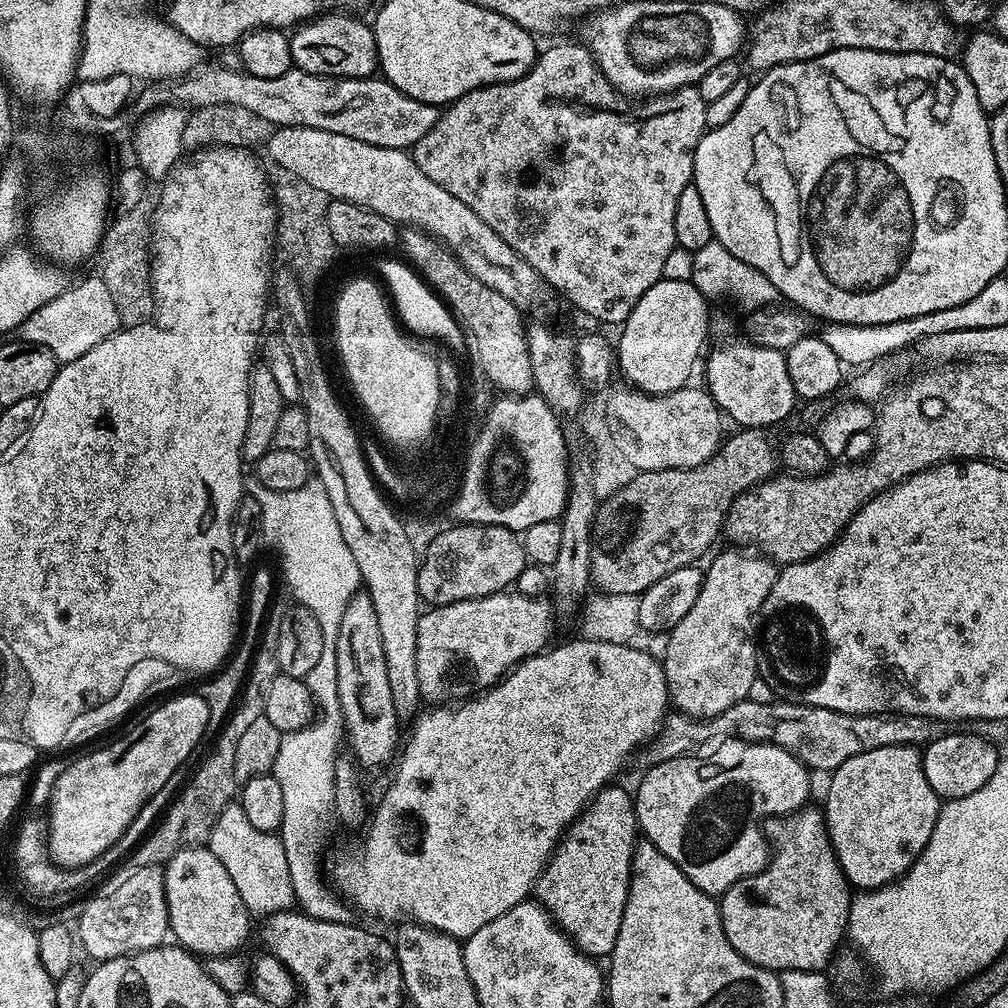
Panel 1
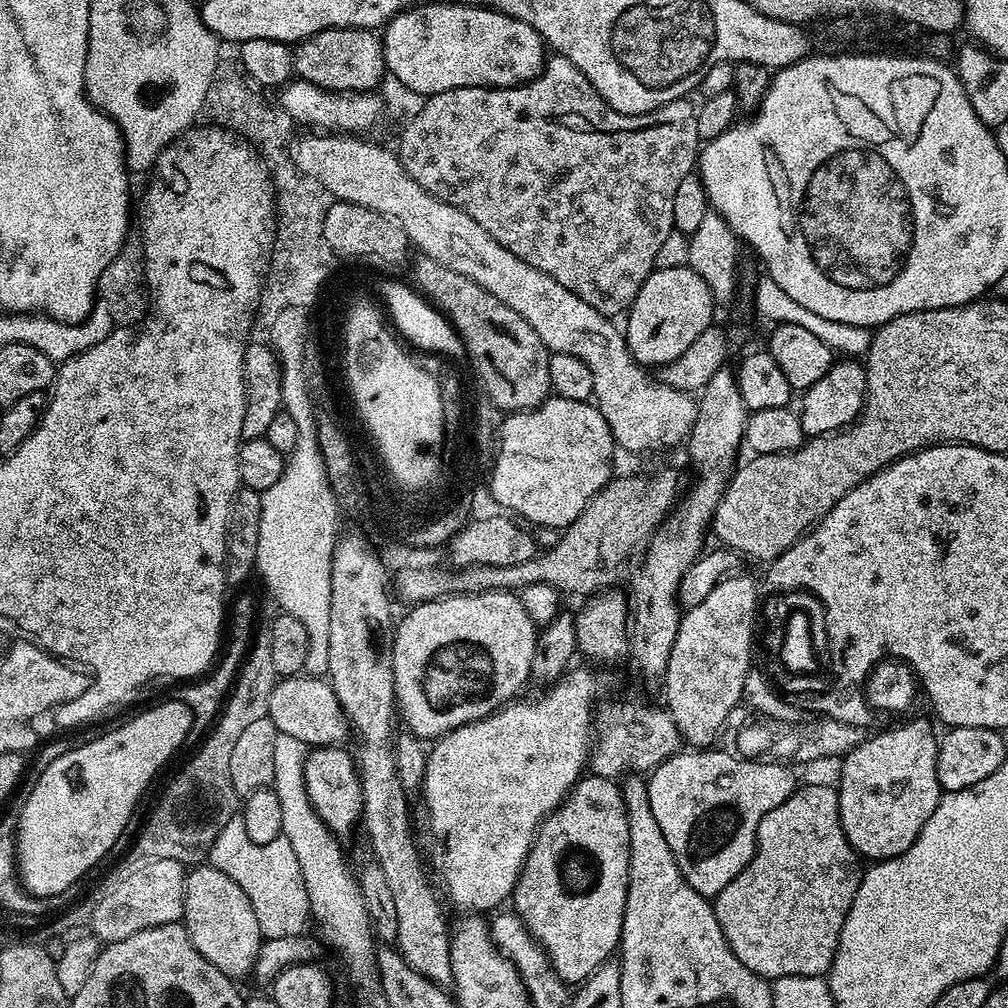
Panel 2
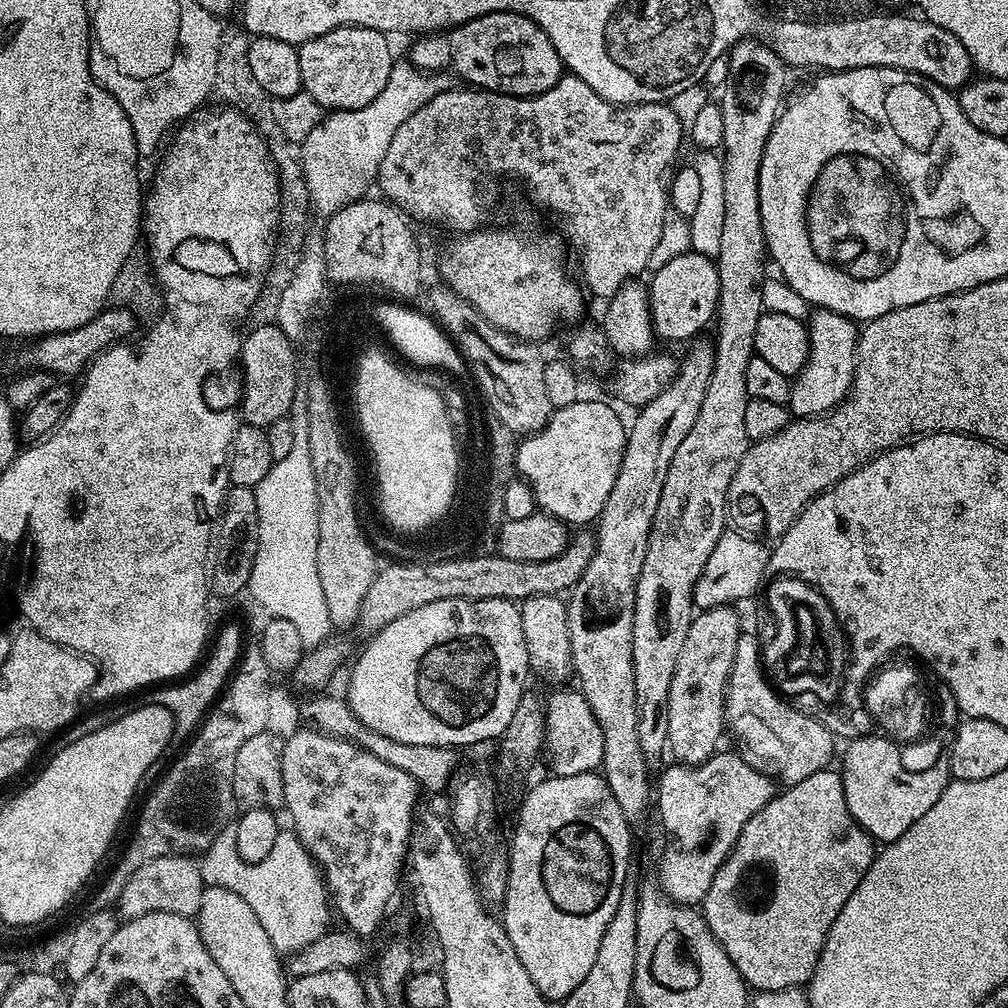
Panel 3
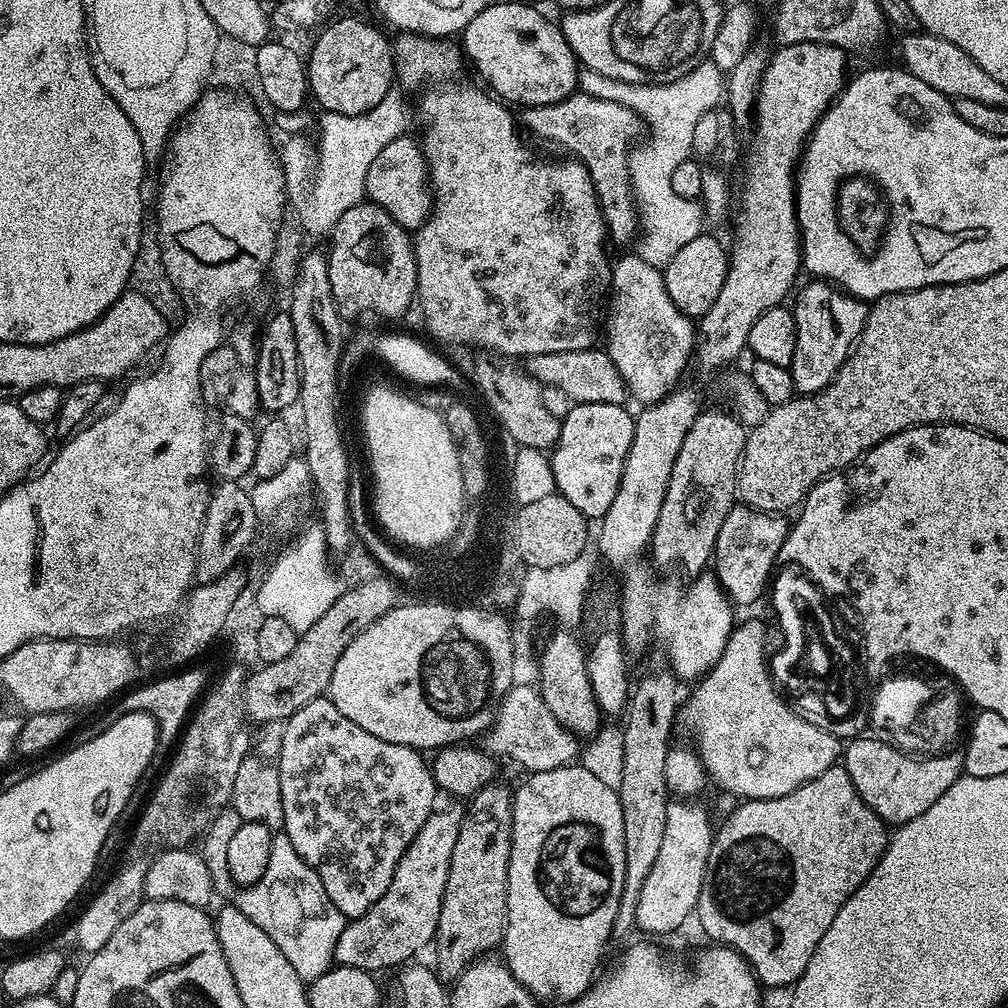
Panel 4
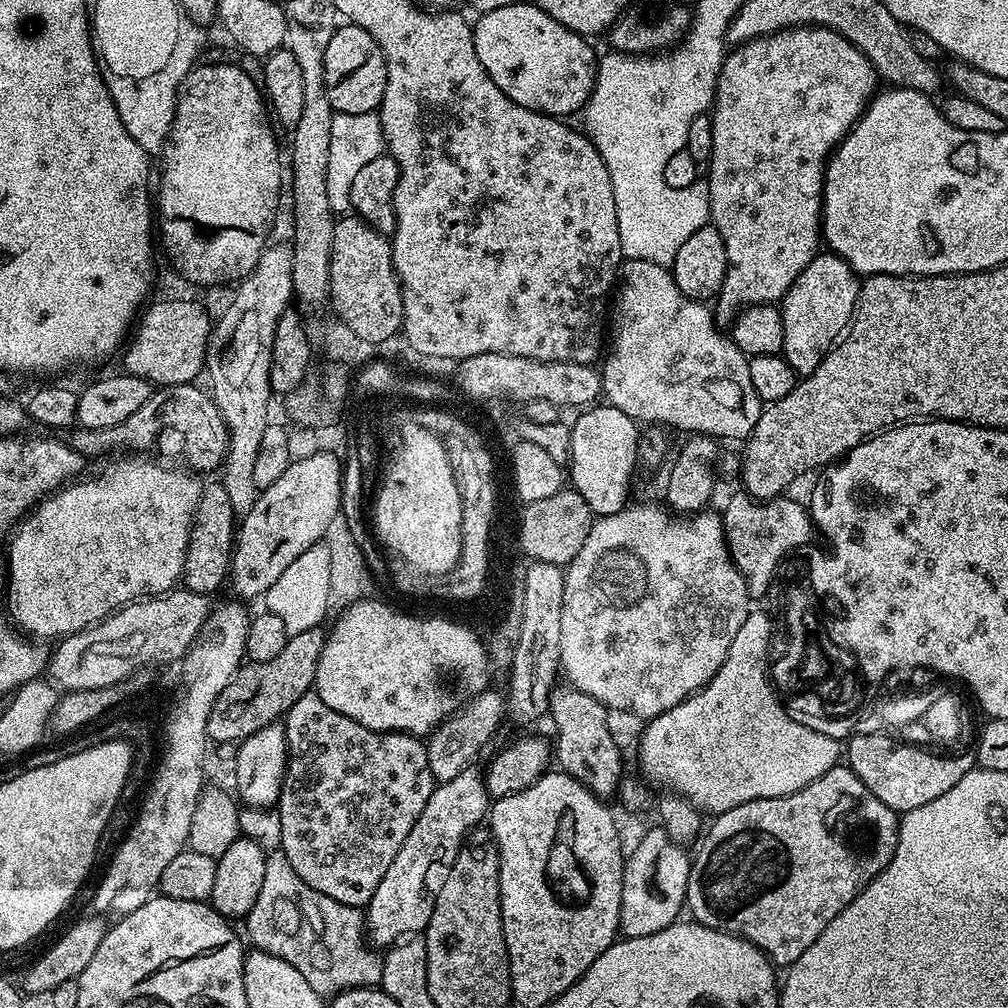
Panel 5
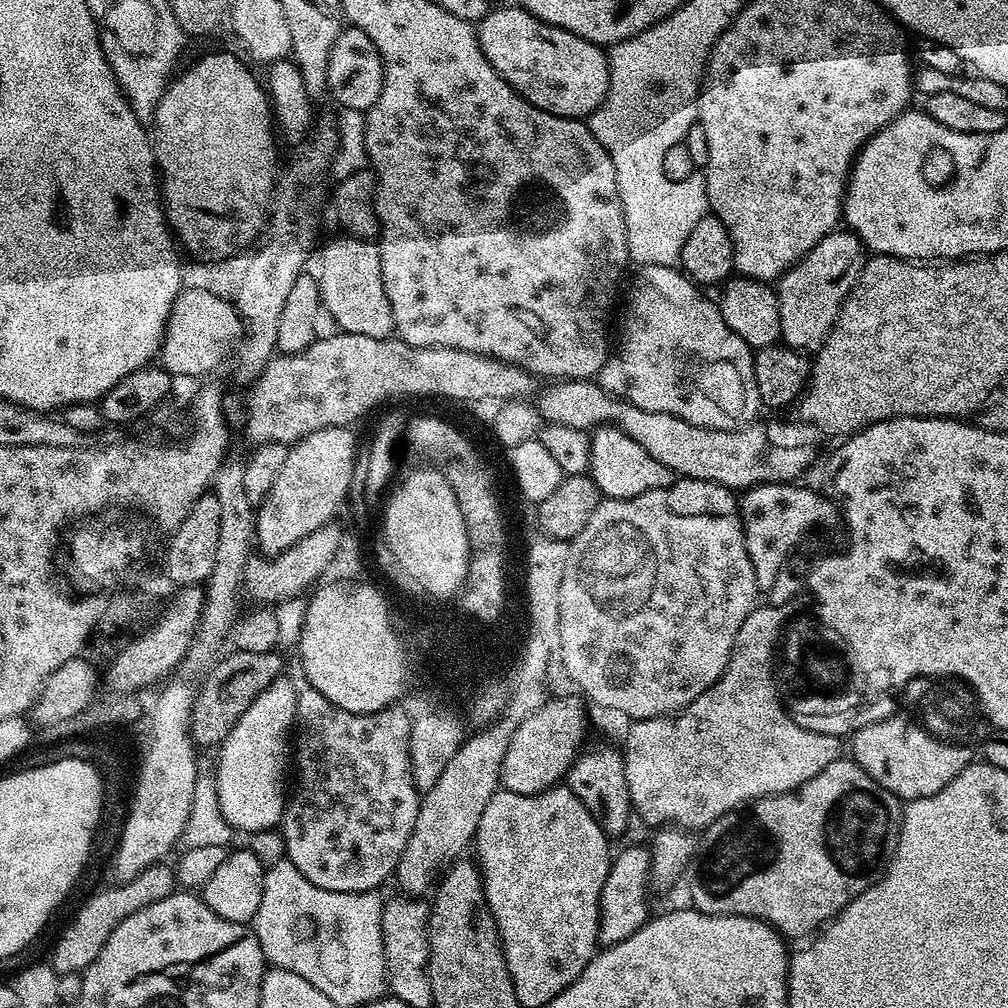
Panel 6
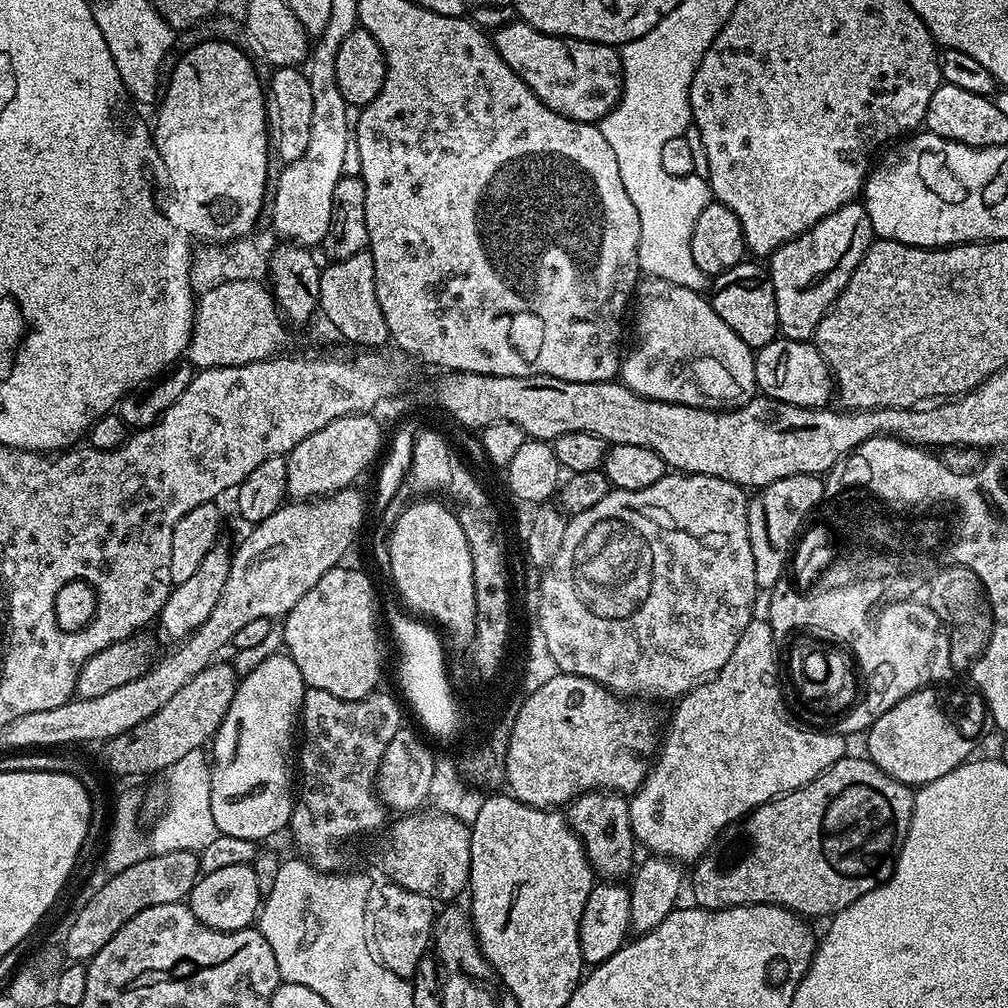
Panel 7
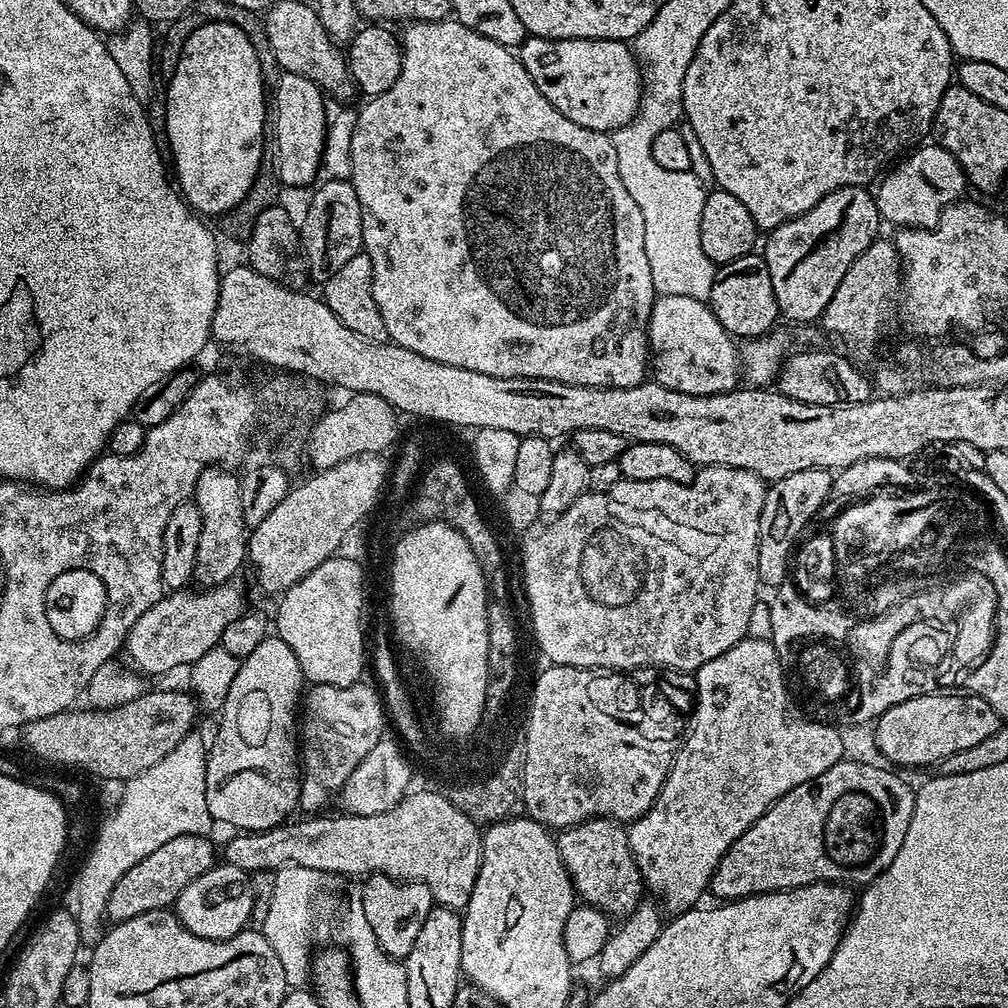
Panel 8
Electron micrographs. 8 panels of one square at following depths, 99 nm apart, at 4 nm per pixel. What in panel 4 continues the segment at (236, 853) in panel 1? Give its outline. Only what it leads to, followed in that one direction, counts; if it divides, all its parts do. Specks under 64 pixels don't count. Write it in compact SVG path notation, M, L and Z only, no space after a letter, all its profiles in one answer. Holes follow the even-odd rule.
M231 811L219 812L212 820L208 831L202 837L202 855L206 867L210 869L212 887L217 893L232 896L240 892L234 900L234 906L254 922L254 926L262 926L266 934L286 954L286 962L294 966L301 980L311 982L317 980L322 973L333 967L336 954L336 943L344 929L346 918L330 902L330 894L322 886L322 878L294 850L290 838L283 834L272 837L270 850L270 866L266 866L266 874L258 878L258 882L241 887L232 880L226 866L226 850L230 847L230 838L234 827L234 816Z

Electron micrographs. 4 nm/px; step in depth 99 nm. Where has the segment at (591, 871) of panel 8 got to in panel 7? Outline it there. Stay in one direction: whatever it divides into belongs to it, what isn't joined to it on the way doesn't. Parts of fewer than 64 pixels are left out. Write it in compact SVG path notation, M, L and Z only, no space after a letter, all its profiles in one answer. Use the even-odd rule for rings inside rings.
M607 790L583 792L567 805L566 815L597 877L608 882L620 882L633 871L632 851L638 848L638 841L630 826L628 800L621 793Z

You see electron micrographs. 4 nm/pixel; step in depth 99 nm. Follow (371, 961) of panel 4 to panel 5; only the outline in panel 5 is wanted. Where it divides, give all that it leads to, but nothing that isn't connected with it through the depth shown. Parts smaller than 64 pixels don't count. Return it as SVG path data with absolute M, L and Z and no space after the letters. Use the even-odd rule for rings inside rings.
M476 766L464 768L462 774L433 787L426 810L418 814L414 830L406 834L402 850L394 854L394 862L390 862L382 882L378 882L378 890L374 890L367 902L366 936L377 949L387 949L409 934L423 933L430 922L430 914L434 914L438 890L442 890L442 882L446 882L454 858L466 843L464 835L489 812L488 787L484 785L481 769Z

